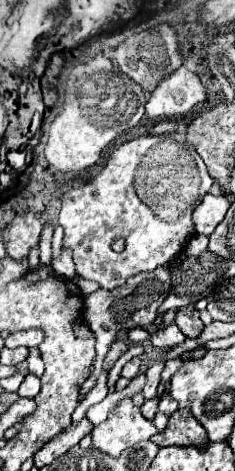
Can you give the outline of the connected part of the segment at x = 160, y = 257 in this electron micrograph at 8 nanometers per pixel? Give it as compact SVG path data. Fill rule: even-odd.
M145 135L123 143L115 149L105 169L87 185L71 189L63 195L63 207L59 211L59 225L65 229L63 245L71 249L77 275L97 281L103 289L121 287L129 277L141 271L155 271L159 265L167 265L173 257L185 251L189 239L195 235L191 211L183 201L183 189L179 189L179 169L175 169L175 149L151 149L155 135ZM123 237L127 247L123 253L115 253L111 243Z

